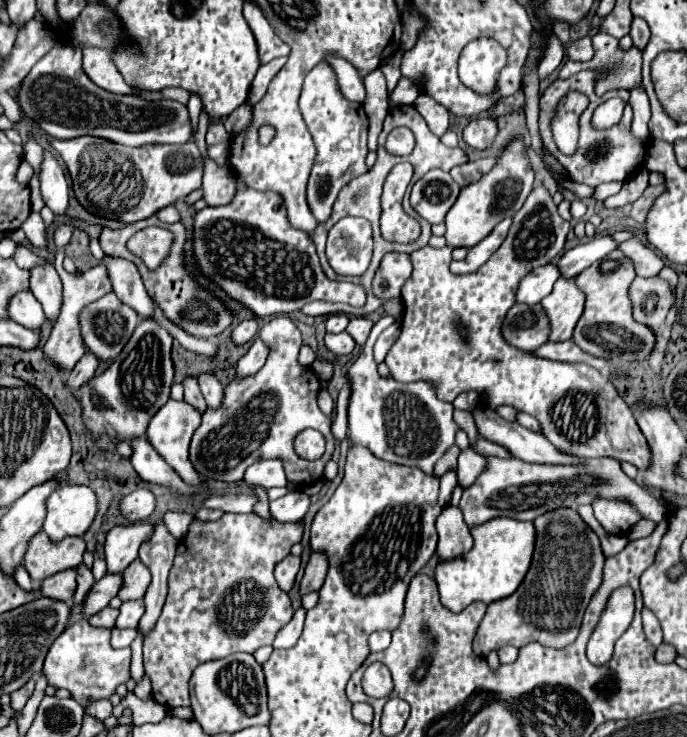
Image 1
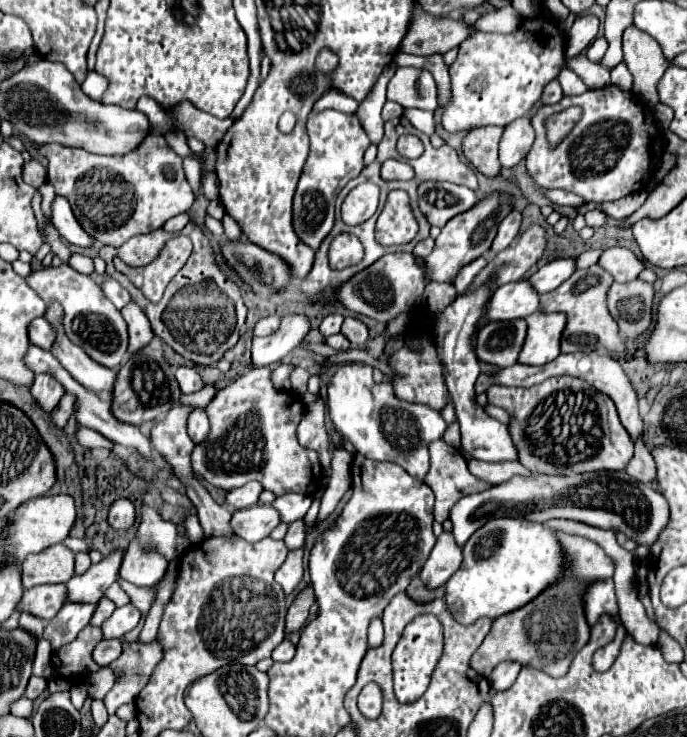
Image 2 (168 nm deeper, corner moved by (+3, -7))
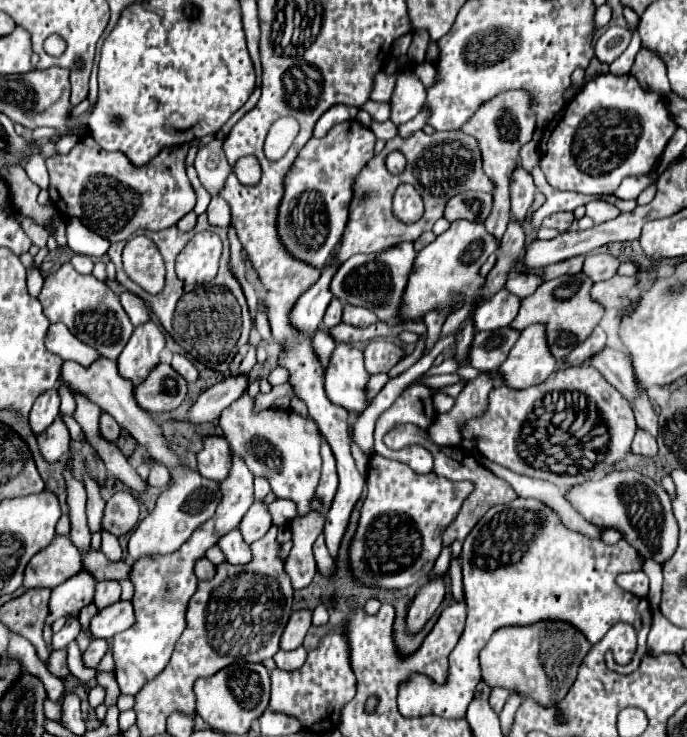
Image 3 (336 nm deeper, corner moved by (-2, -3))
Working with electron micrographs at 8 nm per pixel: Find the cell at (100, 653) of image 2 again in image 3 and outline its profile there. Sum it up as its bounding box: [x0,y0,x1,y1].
[82,640,106,668]

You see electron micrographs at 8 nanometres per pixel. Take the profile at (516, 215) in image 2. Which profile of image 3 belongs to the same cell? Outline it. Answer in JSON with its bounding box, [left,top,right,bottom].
[510,164,536,222]

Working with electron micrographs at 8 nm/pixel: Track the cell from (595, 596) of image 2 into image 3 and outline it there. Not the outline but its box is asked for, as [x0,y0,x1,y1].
[398,498,652,720]

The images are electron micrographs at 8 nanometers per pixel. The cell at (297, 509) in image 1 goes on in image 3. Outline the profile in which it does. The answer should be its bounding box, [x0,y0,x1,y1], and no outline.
[240,502,272,544]

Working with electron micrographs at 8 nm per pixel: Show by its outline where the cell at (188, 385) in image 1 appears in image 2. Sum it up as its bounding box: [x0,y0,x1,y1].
[187,408,209,444]

